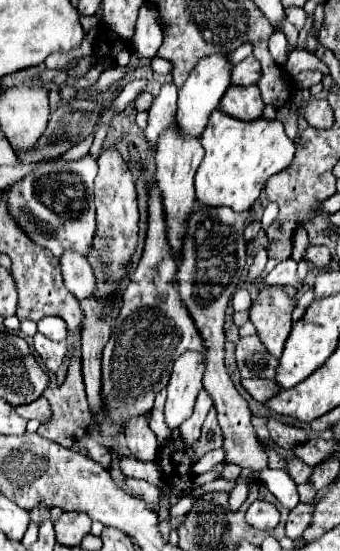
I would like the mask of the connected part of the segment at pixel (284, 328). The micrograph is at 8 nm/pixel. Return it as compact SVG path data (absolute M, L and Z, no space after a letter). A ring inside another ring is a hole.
M264 287L250 307L250 321L258 329L260 341L266 349L280 357L284 343L292 331L292 311L296 299L290 297L282 287Z

